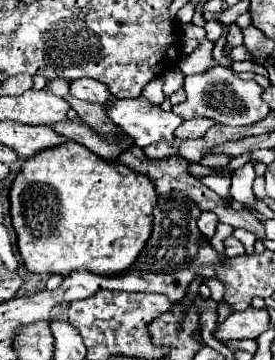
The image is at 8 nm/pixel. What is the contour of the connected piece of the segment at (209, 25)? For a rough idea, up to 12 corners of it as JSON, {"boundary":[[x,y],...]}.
{"boundary":[[207,19],[203,29],[209,41],[217,41],[223,25],[215,19]]}

